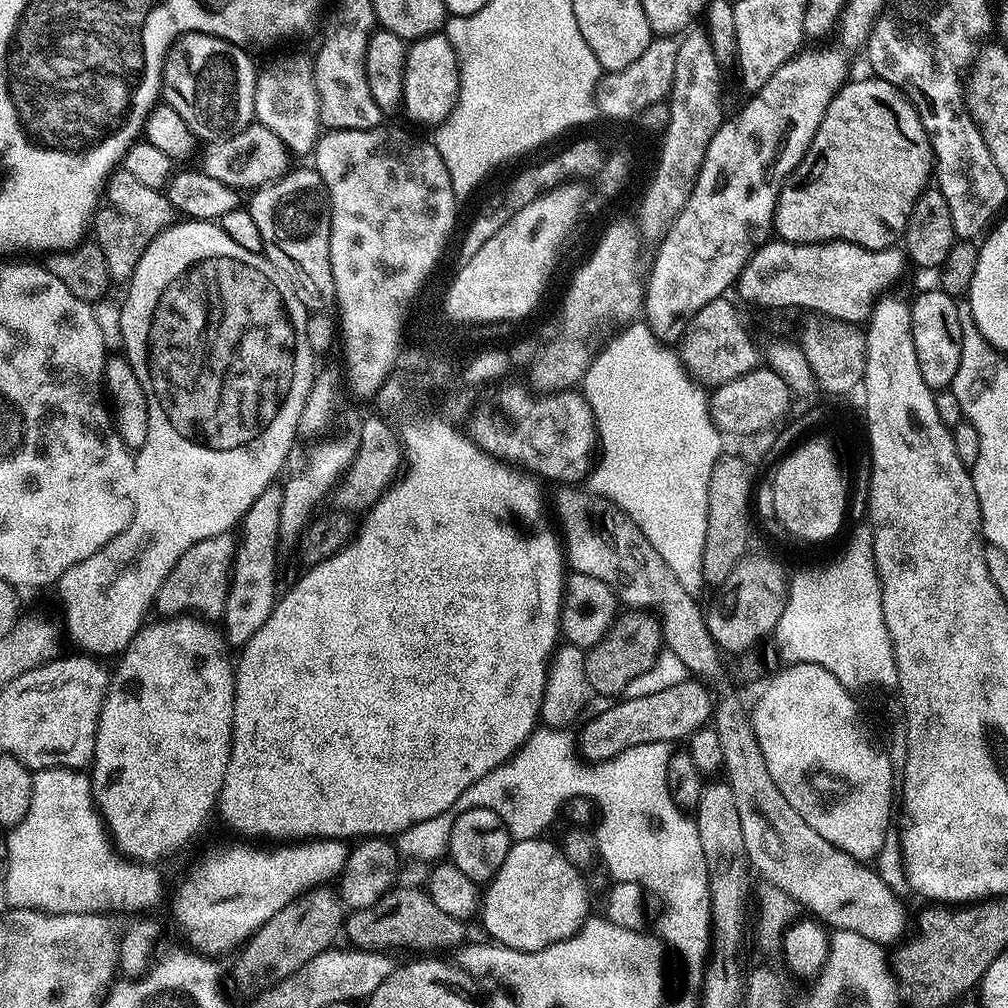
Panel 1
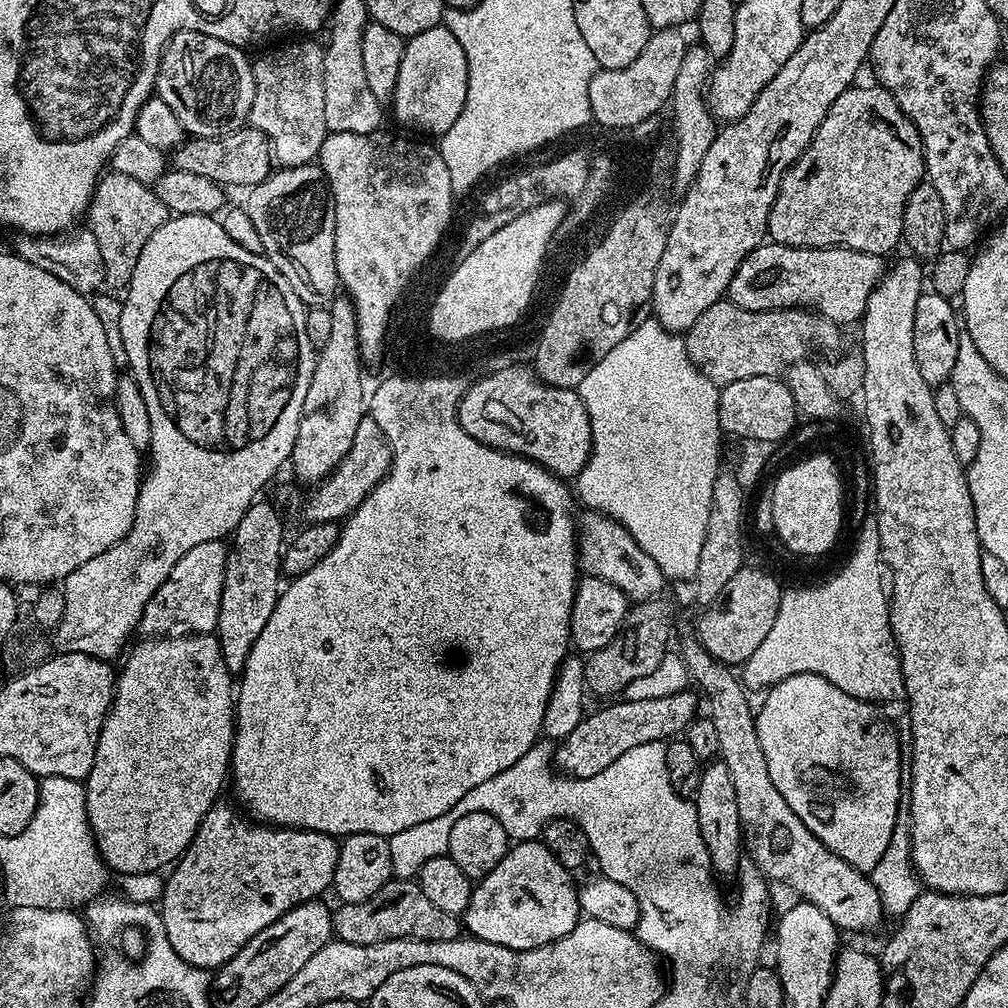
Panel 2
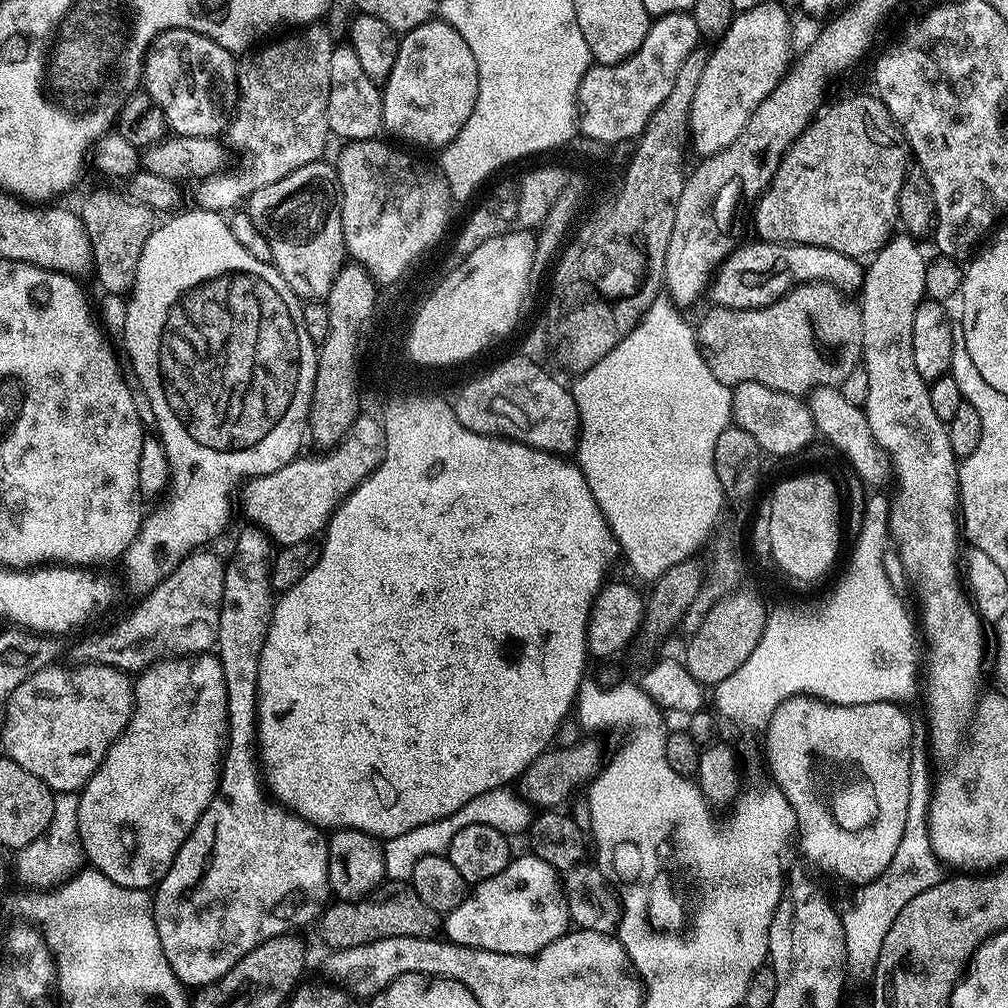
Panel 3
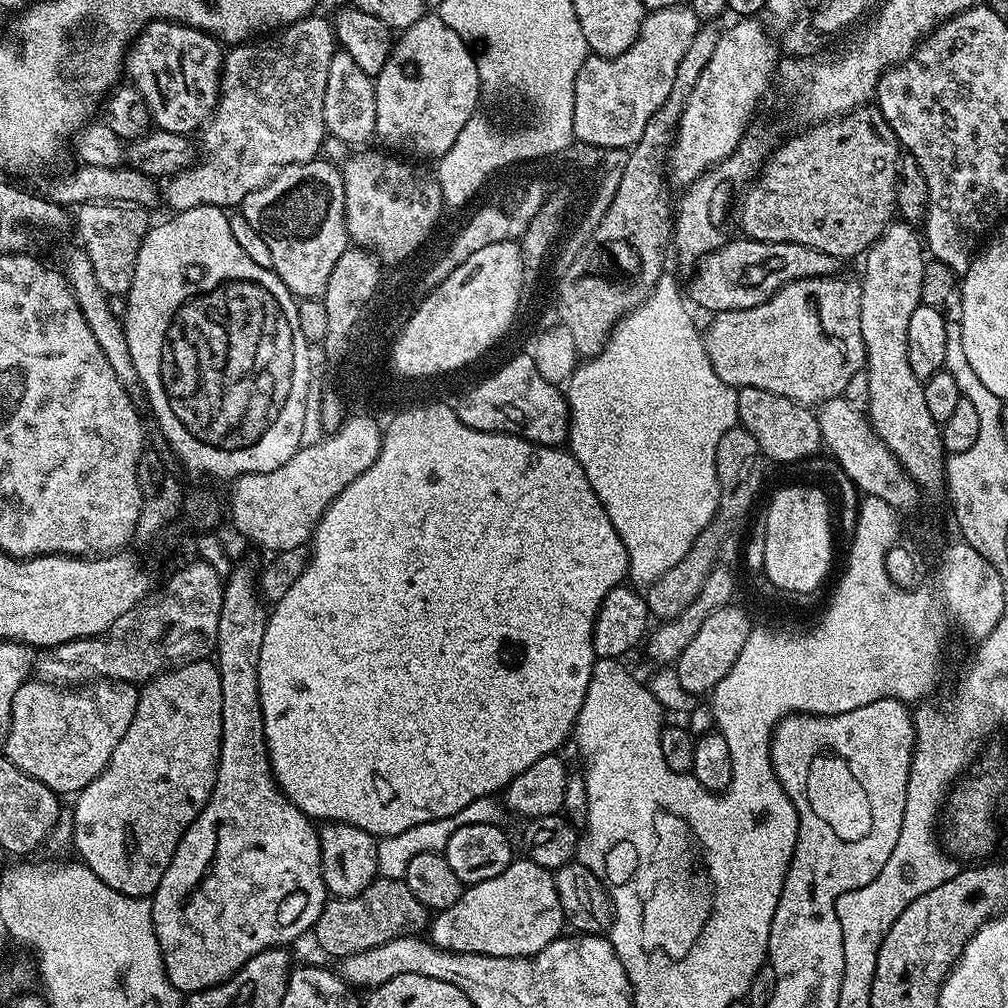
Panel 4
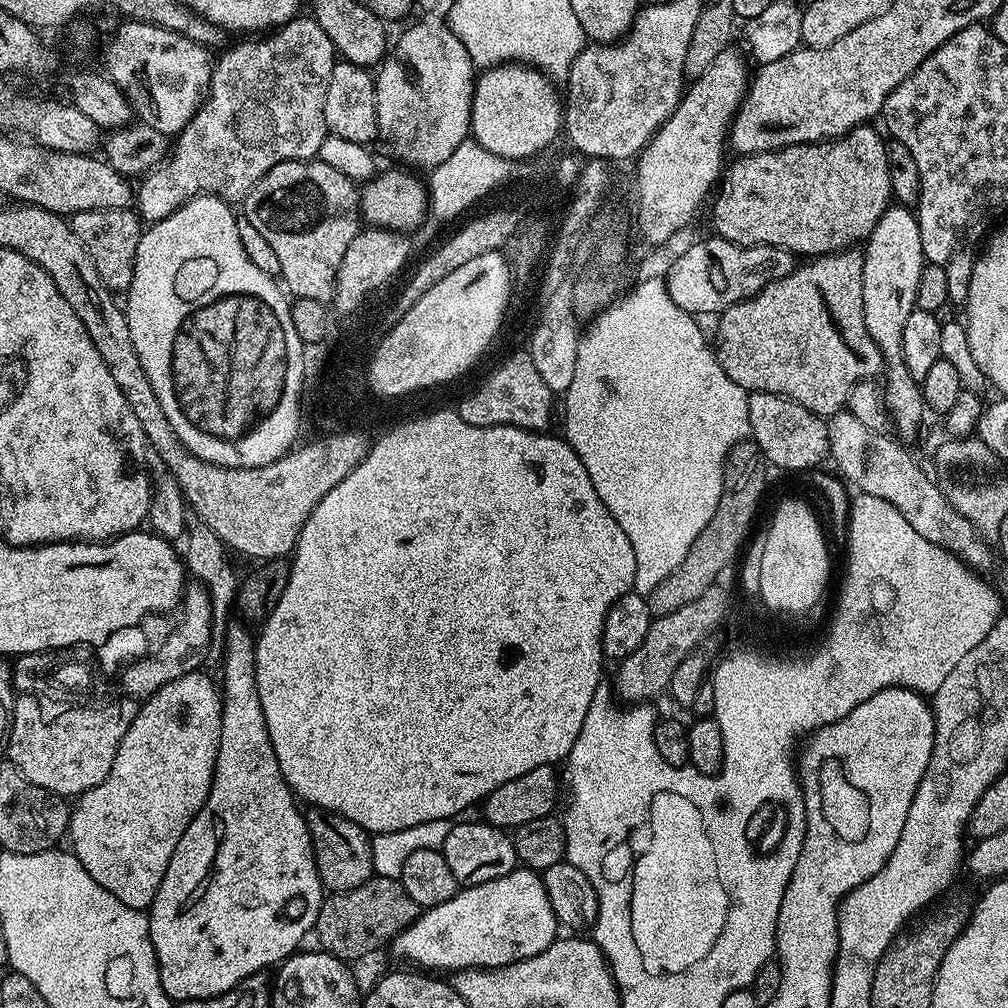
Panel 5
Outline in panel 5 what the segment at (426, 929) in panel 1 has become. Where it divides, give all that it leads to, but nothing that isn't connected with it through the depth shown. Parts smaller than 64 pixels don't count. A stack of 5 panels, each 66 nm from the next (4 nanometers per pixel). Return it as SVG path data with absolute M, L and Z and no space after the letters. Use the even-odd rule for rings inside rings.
M373 875L362 886L345 892L325 895L320 904L314 936L320 939L319 947L345 962L360 960L380 947L391 945L397 934L409 928L421 914L420 907L406 894L399 879Z

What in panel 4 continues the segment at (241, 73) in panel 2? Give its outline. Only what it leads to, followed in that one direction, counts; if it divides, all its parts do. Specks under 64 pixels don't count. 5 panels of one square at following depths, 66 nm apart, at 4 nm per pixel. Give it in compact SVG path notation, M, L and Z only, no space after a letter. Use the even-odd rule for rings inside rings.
M156 20L151 24L144 25L144 31L136 37L134 43L130 48L130 55L126 60L126 72L130 77L132 75L131 83L134 85L137 92L146 103L148 103L148 110L152 113L152 118L155 127L162 132L179 132L181 134L192 134L192 131L203 129L204 125L212 119L213 112L216 111L216 103L220 100L220 77L222 75L222 69L224 67L224 57L225 53L222 49L222 44L217 37L201 32L199 28L189 28L188 25L179 22L169 22L167 20Z

